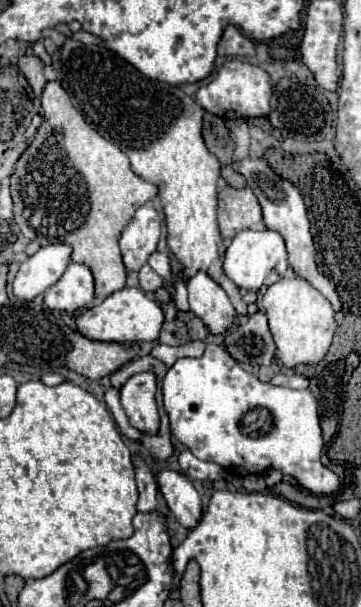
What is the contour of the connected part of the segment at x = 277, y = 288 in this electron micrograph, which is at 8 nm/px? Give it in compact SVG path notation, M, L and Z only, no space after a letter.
M286 275L266 289L262 305L268 313L270 331L276 343L276 353L286 367L292 369L302 363L318 363L324 359L334 337L336 311L332 303L318 289L314 289L308 281L300 277Z

